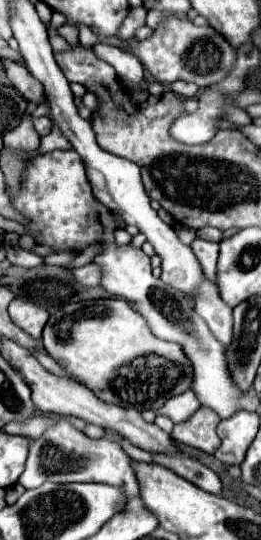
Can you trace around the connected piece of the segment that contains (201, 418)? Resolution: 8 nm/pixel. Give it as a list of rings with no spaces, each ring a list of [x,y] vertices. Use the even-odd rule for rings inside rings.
[[[202,406],[188,420],[178,422],[174,426],[172,438],[186,446],[198,448],[206,454],[214,454],[216,448],[220,446],[220,438],[216,434],[218,422],[220,422],[220,416],[214,414],[212,408]]]

